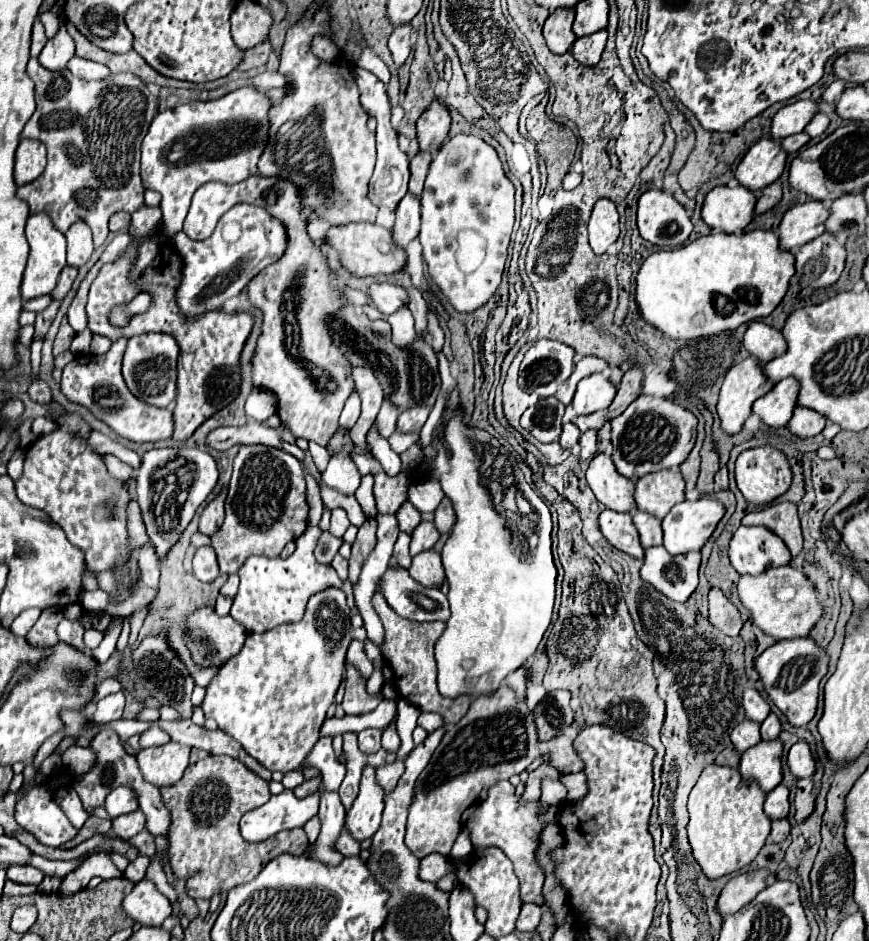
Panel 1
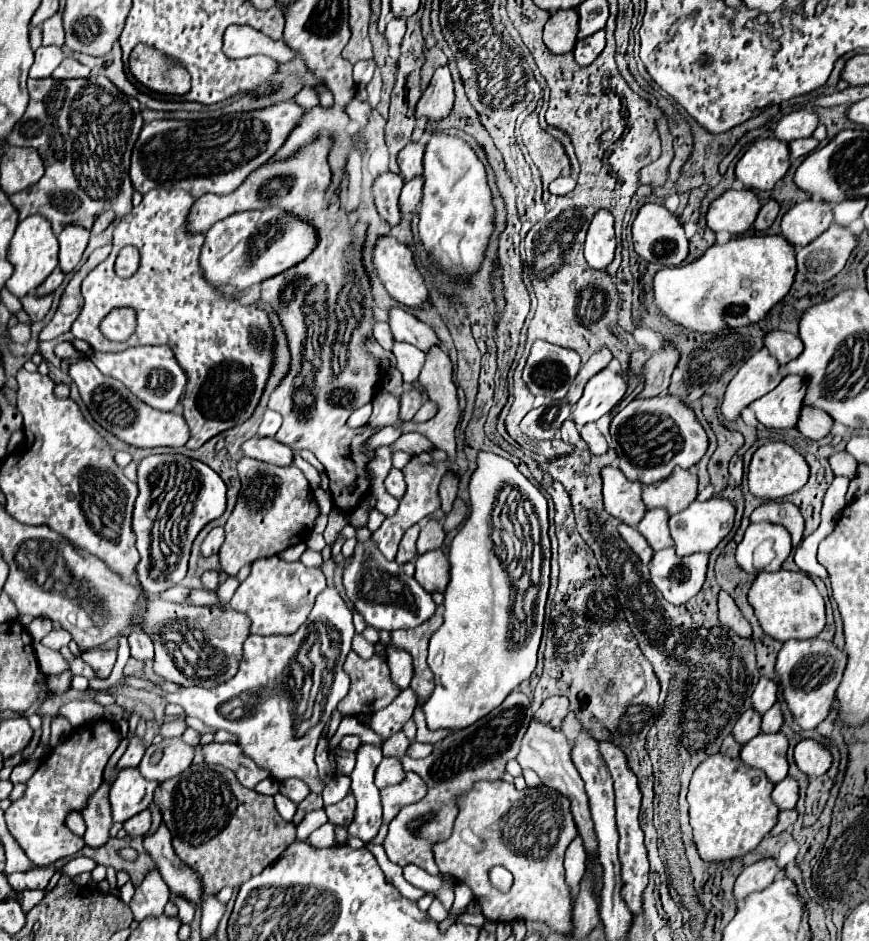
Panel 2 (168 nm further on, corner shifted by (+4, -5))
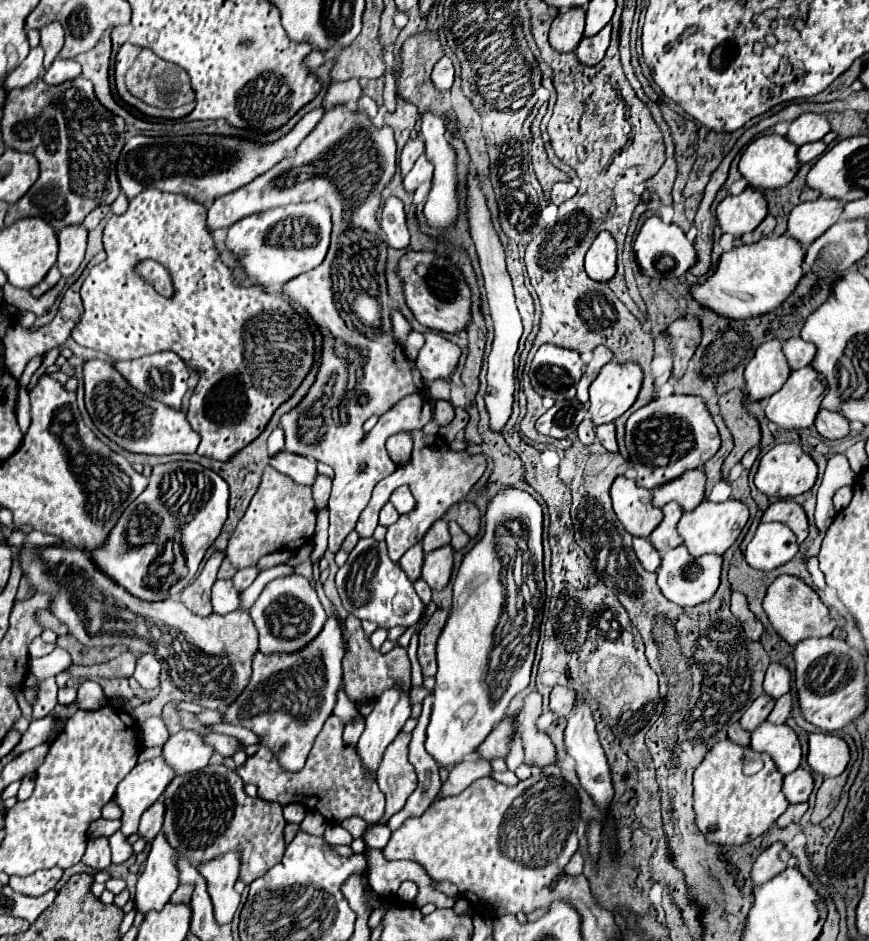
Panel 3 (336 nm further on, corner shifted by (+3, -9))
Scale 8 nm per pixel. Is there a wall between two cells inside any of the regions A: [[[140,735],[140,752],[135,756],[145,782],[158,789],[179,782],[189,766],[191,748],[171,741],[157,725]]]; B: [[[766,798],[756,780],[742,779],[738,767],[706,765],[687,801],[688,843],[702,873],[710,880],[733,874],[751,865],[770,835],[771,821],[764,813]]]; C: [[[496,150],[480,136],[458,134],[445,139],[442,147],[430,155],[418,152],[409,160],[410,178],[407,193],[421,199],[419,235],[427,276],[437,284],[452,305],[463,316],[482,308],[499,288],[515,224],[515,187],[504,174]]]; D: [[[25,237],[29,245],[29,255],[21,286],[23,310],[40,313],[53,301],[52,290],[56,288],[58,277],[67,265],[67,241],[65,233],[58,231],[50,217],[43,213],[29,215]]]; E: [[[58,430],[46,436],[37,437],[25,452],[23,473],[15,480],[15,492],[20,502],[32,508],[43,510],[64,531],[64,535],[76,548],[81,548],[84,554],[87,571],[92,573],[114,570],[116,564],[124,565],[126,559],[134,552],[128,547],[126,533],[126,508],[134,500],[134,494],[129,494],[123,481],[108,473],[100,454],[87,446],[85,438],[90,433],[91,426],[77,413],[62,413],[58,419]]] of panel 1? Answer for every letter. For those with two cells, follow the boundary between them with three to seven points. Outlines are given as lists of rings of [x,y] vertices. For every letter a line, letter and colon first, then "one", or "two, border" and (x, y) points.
A: two, border (171, 741), (156, 745), (141, 749)
B: one
C: two, border (433, 155), (426, 172), (420, 197)
D: two, border (50, 295), (46, 293), (28, 299), (23, 303)
E: one

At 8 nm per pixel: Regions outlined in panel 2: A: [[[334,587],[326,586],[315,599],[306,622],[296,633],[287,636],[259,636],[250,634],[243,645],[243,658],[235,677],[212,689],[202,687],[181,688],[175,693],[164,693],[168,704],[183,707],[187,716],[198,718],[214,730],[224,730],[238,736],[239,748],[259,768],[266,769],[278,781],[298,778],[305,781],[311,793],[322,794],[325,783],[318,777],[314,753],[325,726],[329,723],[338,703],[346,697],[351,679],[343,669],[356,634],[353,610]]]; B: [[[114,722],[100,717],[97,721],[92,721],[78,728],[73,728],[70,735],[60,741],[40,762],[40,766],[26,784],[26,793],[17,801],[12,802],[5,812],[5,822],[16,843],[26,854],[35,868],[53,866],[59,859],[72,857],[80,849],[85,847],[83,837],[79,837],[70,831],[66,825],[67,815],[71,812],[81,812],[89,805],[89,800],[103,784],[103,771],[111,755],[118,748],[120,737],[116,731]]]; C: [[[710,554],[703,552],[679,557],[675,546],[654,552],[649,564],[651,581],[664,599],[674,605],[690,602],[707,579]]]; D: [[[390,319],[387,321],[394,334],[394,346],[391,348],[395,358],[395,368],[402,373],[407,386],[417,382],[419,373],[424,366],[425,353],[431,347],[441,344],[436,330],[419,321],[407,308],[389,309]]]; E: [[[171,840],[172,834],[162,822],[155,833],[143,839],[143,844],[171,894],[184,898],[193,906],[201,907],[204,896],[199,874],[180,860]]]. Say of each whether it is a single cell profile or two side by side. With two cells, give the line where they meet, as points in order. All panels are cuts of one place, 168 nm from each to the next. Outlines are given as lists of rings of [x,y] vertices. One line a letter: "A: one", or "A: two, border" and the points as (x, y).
A: one
B: one
C: one
D: two, border (395, 341), (409, 342), (424, 353)
E: one

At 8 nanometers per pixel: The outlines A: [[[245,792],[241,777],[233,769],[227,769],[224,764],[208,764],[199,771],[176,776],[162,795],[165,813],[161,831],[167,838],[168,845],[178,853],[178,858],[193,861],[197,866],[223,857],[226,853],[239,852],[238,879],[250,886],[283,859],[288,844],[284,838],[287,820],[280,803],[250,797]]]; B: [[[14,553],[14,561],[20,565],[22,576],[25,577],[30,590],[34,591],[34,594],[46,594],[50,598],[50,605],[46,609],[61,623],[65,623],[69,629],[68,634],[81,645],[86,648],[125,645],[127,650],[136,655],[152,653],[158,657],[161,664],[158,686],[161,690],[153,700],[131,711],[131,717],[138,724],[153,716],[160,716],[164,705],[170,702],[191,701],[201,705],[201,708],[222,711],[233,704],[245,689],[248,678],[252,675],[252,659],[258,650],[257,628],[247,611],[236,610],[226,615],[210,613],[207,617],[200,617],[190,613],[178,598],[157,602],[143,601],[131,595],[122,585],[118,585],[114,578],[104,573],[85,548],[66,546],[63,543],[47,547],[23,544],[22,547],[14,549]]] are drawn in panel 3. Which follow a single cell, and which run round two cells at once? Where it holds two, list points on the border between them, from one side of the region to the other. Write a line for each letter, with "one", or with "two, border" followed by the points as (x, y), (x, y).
A: one
B: one

